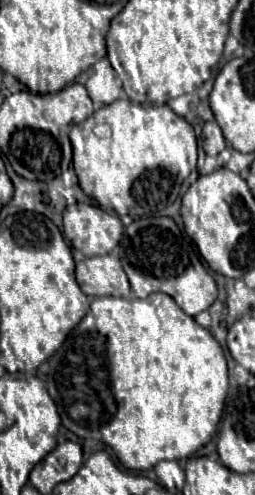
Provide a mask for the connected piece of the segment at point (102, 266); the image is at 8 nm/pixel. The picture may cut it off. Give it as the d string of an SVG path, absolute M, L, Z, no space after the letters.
M112 254L84 258L82 262L78 262L76 280L86 296L132 298L132 290L120 266L120 260Z

